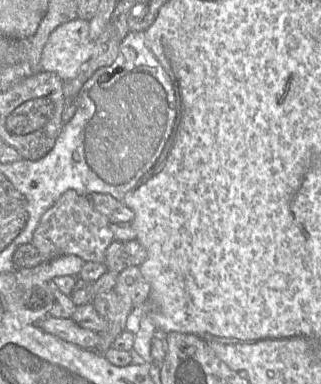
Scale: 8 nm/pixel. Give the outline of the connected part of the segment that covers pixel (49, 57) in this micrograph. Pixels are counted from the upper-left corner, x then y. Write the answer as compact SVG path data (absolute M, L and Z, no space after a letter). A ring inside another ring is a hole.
M78 17L58 26L43 48L41 70L55 73L63 81L75 78L94 52L89 30L89 22Z

